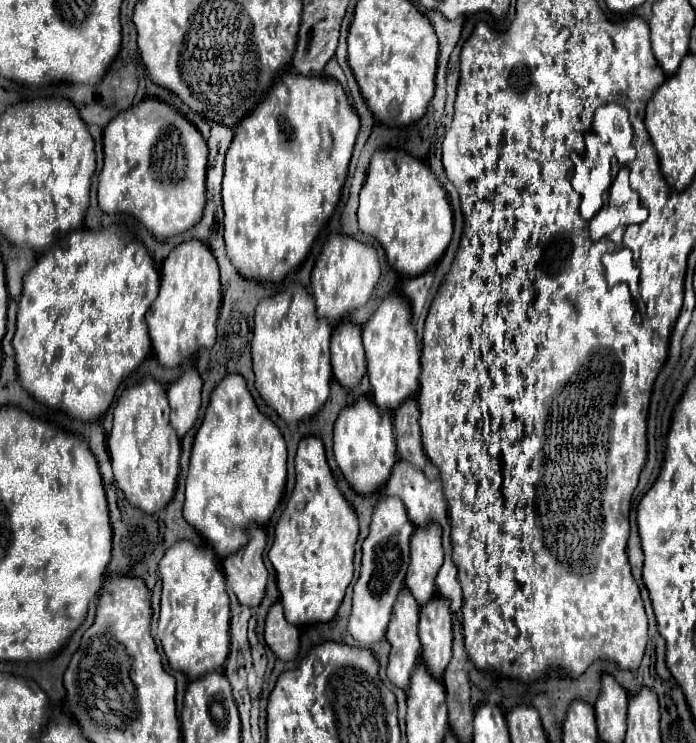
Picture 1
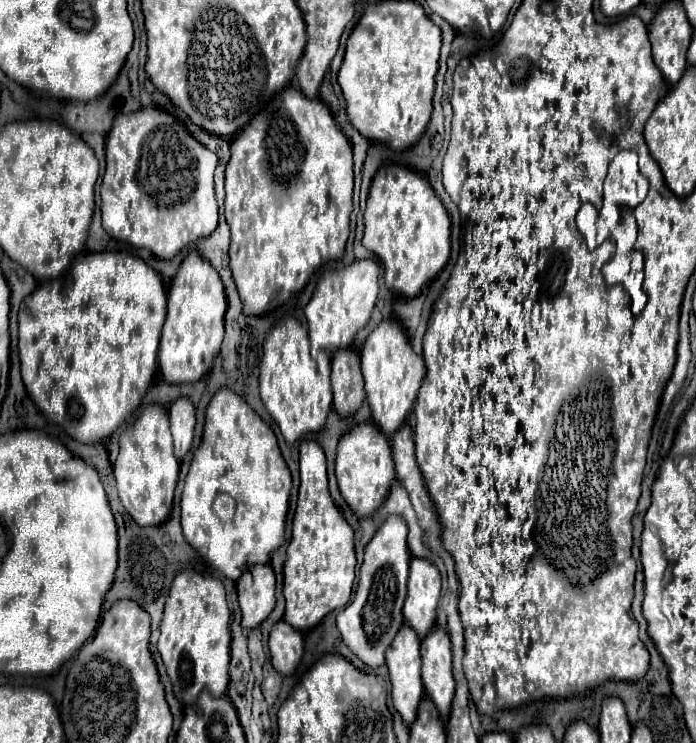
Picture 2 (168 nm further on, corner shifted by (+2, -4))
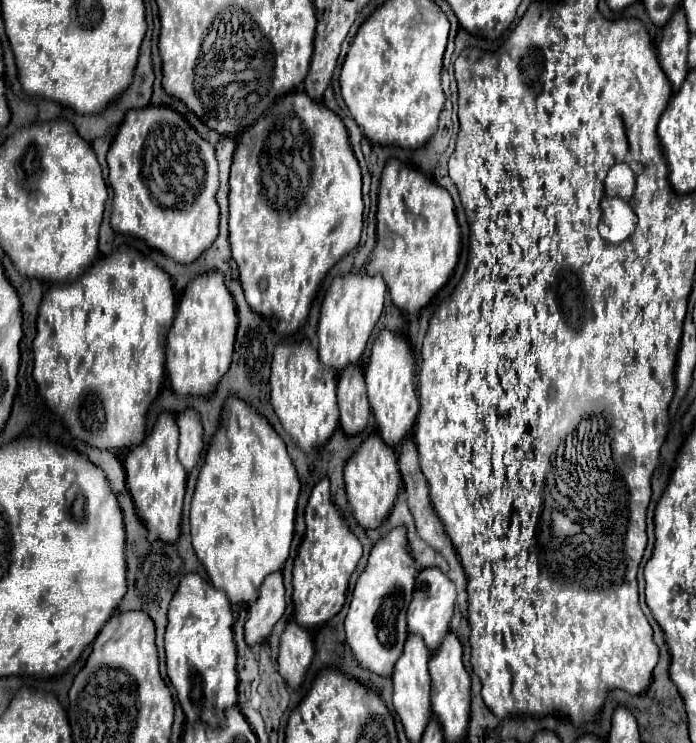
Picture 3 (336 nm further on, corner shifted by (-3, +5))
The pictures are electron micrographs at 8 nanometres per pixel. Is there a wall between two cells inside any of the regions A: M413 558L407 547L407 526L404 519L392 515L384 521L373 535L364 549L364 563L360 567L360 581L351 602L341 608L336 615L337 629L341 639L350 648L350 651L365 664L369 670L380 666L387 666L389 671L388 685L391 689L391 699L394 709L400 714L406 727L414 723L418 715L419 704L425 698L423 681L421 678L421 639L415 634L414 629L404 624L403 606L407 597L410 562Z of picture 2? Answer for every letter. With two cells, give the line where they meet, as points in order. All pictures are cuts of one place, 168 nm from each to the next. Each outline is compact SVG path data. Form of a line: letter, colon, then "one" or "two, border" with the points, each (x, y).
A: two, border (404, 624), (397, 631), (385, 651), (385, 665)

